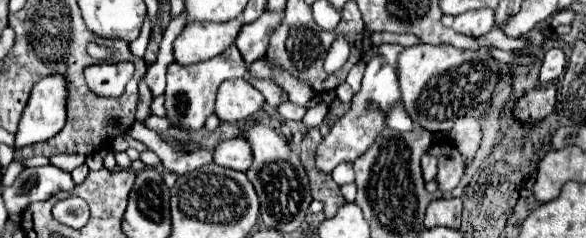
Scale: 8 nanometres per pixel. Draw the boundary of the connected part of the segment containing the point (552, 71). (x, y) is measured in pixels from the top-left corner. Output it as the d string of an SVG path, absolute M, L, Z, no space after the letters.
M552 48L546 52L544 56L544 62L542 62L542 68L540 68L540 82L542 84L550 84L554 80L560 78L560 74L564 72L564 52L558 50L558 48Z

